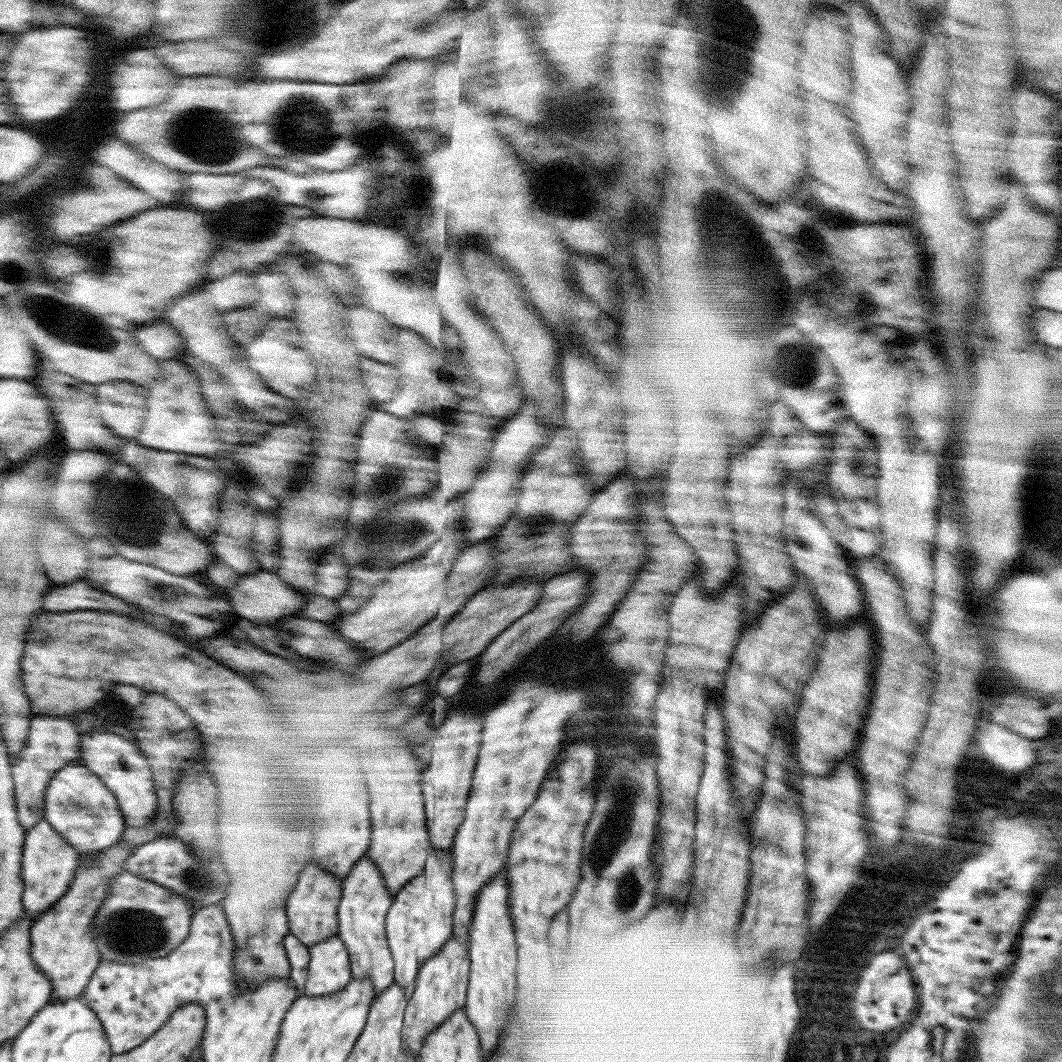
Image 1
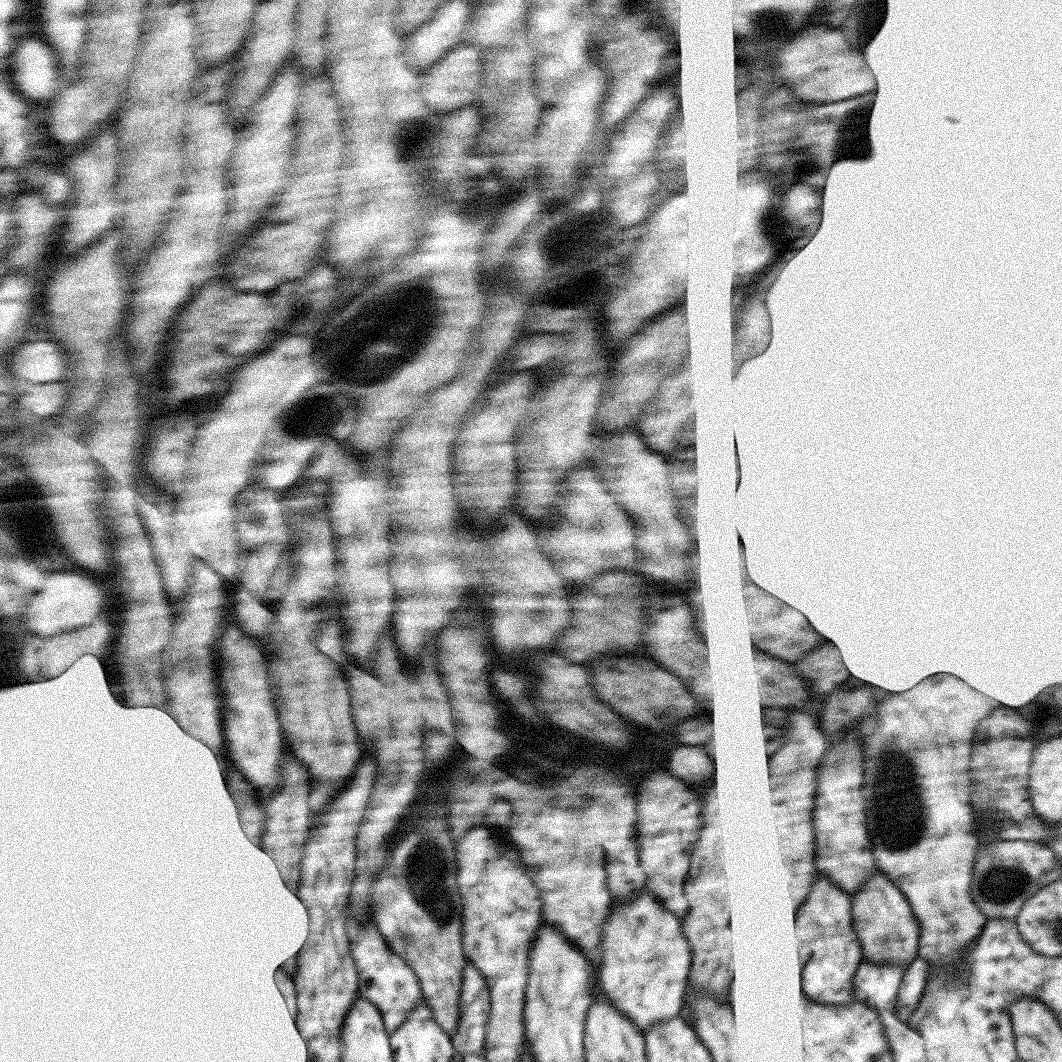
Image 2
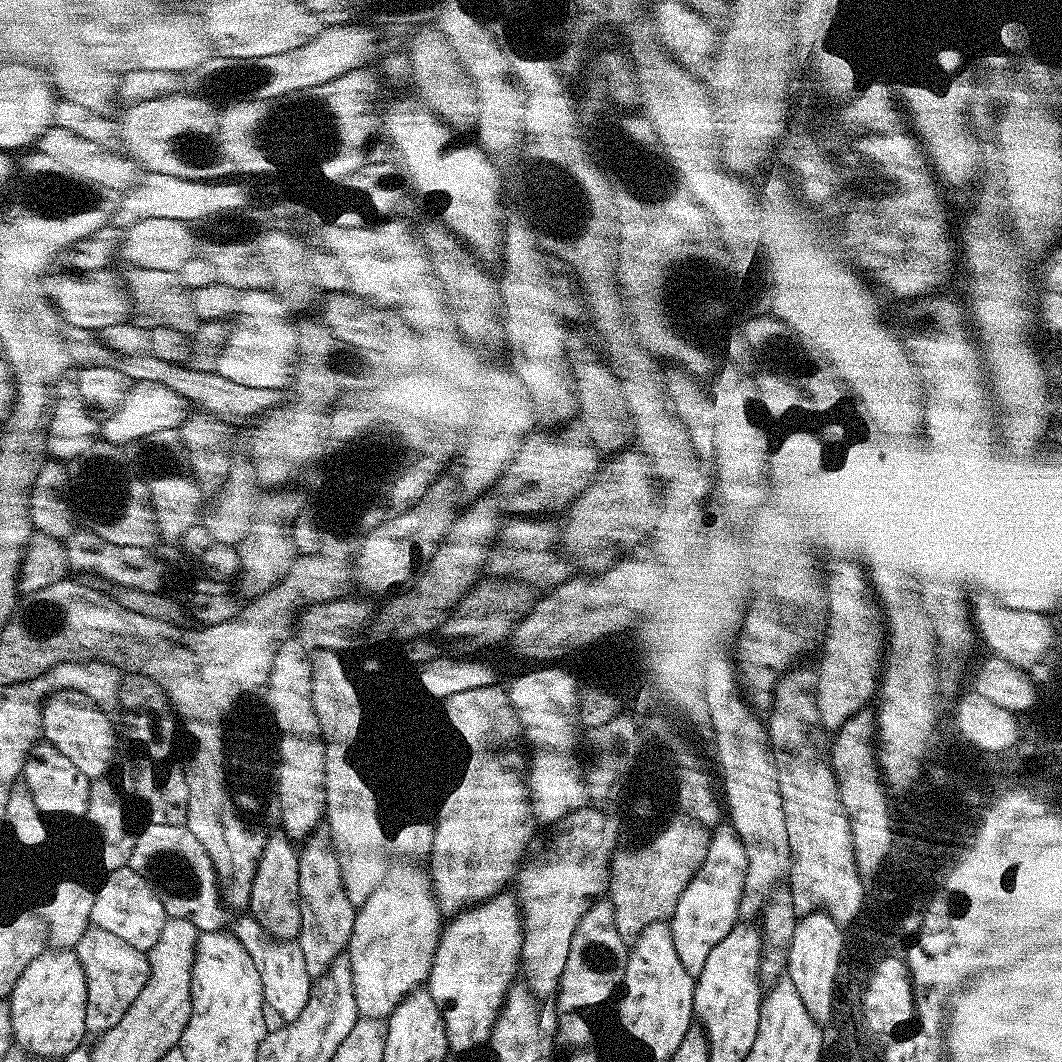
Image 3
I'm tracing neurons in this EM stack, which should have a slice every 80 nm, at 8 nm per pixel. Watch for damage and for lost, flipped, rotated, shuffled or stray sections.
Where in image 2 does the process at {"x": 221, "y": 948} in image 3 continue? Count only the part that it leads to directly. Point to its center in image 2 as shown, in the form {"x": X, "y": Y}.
{"x": 967, "y": 1038}

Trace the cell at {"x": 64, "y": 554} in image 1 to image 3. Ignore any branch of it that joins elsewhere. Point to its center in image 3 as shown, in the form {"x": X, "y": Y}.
{"x": 45, "y": 564}

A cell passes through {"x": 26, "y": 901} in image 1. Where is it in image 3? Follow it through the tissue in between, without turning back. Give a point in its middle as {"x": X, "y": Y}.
{"x": 28, "y": 833}

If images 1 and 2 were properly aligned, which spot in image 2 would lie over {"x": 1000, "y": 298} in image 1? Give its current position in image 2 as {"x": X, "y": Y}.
{"x": 95, "y": 371}

